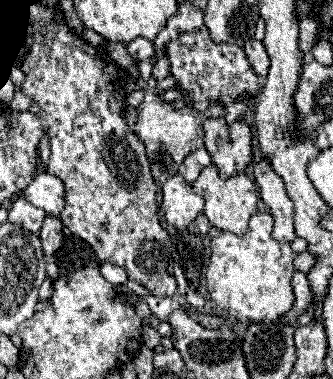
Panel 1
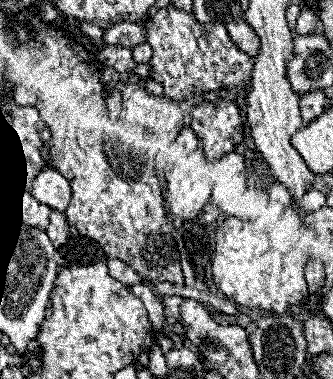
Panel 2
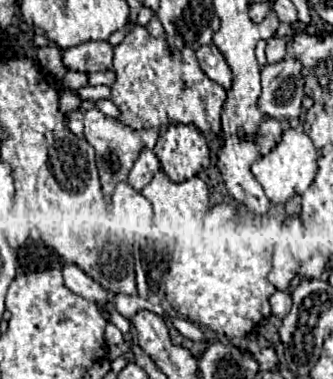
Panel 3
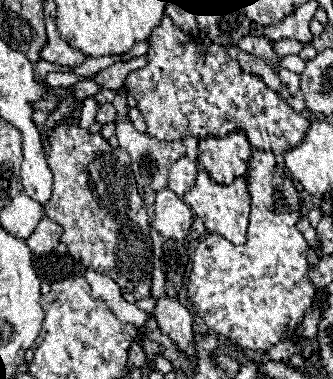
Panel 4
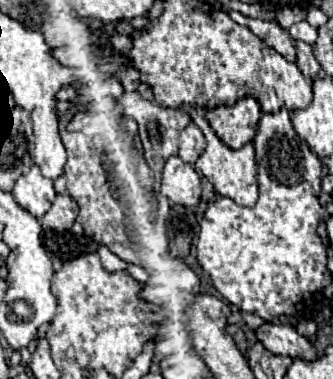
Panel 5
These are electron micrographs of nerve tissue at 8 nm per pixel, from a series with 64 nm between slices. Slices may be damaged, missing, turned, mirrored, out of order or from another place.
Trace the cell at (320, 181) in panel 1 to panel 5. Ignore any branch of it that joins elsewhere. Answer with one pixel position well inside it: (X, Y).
(325, 125)

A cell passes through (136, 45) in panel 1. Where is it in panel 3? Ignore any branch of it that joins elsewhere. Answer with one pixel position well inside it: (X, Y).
(94, 57)

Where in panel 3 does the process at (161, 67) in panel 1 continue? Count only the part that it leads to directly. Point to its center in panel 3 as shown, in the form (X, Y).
(104, 77)

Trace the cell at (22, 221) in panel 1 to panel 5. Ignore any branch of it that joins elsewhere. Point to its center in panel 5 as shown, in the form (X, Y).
(34, 193)

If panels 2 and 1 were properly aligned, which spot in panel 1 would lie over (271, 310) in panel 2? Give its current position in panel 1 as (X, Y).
(260, 322)

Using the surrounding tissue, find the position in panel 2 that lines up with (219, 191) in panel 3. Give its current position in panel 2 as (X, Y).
(260, 162)

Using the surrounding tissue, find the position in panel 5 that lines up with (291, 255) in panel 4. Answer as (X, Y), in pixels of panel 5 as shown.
(301, 221)

